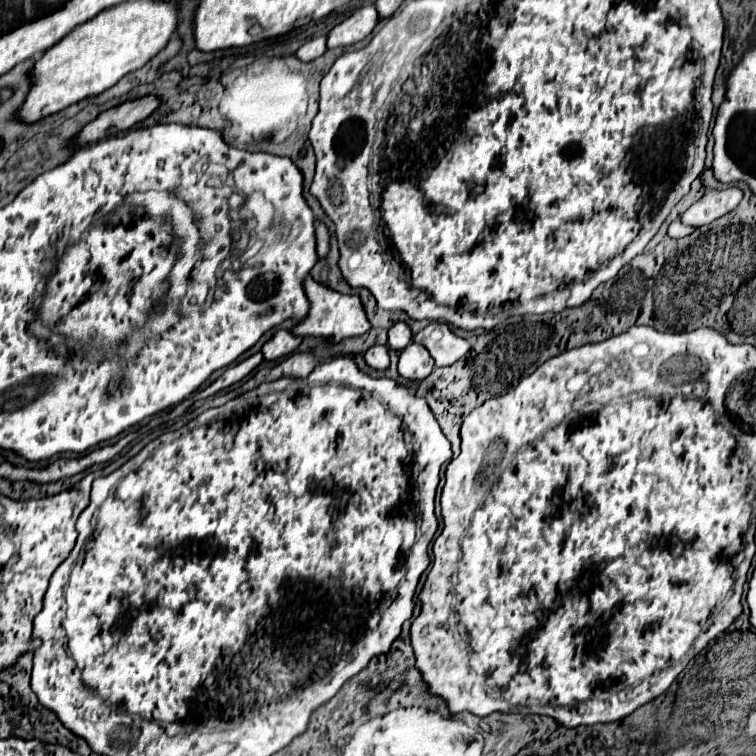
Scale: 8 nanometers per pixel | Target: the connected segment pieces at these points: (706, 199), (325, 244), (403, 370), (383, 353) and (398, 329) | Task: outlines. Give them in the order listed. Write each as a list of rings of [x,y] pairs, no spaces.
[[[727,188],[727,190],[707,190],[699,202],[695,202],[683,216],[679,218],[687,226],[705,226],[725,214],[729,214],[737,204],[741,202],[741,190],[739,188]]]
[[[315,222],[315,236],[317,236],[317,254],[319,258],[325,258],[329,254],[329,232],[323,222]]]
[[[411,342],[399,356],[399,374],[405,380],[421,382],[433,372],[433,358],[429,356],[427,348],[421,344]]]
[[[373,346],[365,352],[365,362],[373,370],[387,370],[389,368],[389,348],[387,346]]]
[[[397,322],[389,330],[389,348],[391,350],[403,350],[411,342],[411,330],[405,322]]]

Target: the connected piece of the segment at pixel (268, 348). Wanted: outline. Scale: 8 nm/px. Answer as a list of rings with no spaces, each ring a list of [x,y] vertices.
[[[277,330],[275,336],[263,346],[263,356],[265,356],[267,362],[275,362],[279,358],[293,354],[299,344],[301,344],[301,338],[293,336],[287,330]]]

